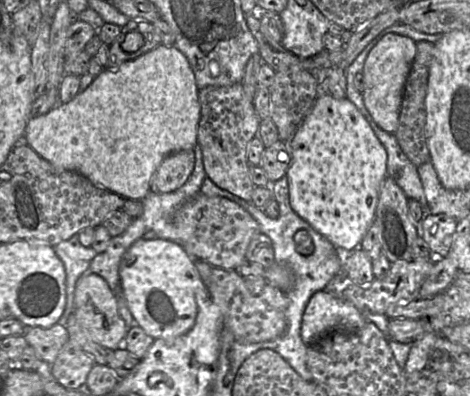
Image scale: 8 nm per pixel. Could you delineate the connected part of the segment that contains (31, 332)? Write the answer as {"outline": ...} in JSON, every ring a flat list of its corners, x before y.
{"outline":[[56,323,50,327,26,327,24,339,32,346,37,357,51,365,68,341,68,332,65,326]]}

